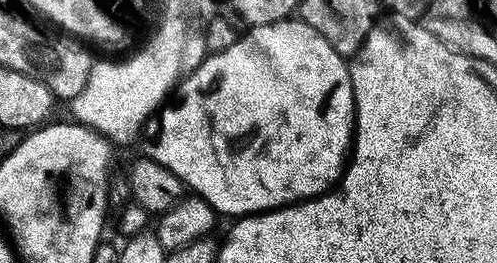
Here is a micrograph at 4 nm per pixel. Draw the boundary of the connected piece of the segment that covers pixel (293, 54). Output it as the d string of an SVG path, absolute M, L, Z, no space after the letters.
M301 19L256 25L247 28L239 41L233 43L227 50L209 54L200 63L200 67L185 74L172 100L161 106L161 115L162 122L158 125L158 134L154 137L154 146L149 153L152 160L168 167L168 171L175 173L191 194L204 198L214 208L215 214L227 213L230 219L241 219L247 215L264 213L280 209L284 205L308 201L311 197L319 197L321 193L327 193L342 180L342 170L346 168L354 139L354 88L350 78L350 67L347 58L341 57L336 47L332 47L332 43L328 43L328 39L320 35L320 31L308 27L308 23L304 23Z

